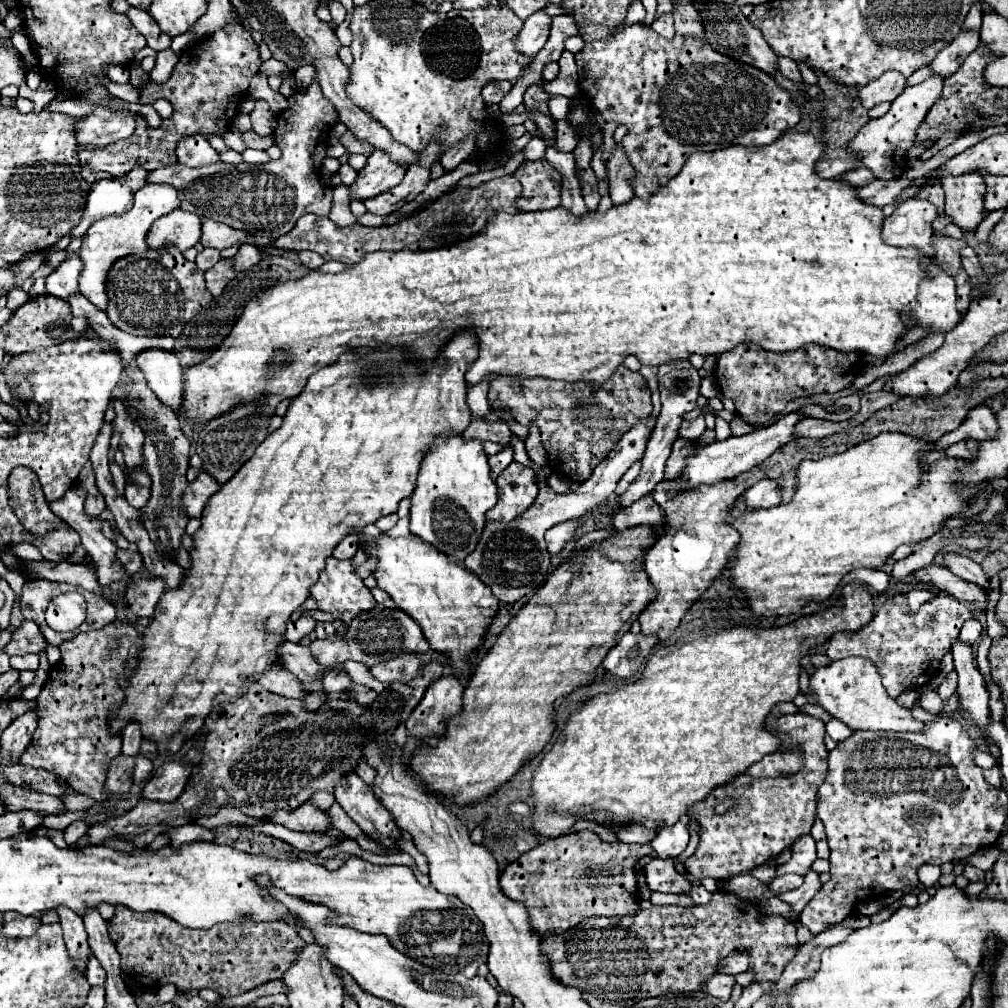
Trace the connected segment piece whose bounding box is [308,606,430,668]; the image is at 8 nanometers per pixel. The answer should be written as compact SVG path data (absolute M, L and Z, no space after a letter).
M374 606L372 610L366 610L364 614L356 616L350 622L350 628L346 634L334 632L332 636L326 636L322 640L312 640L308 648L312 650L312 656L316 658L316 662L320 662L322 666L354 660L372 668L380 662L398 658L400 654L424 654L430 650L430 644L424 638L420 626L406 612L402 612L400 608L384 610L382 606Z

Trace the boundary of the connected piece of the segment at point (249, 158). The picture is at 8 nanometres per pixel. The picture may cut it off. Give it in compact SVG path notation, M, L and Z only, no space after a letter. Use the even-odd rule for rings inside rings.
M246 148L246 150L242 152L242 158L244 158L244 162L248 162L248 164L264 164L264 162L270 160L270 158L266 156L266 152L262 152L262 150L250 150L250 148Z

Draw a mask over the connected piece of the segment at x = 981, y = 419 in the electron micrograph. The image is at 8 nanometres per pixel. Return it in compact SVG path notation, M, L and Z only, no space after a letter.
M980 404L968 412L968 416L960 428L956 428L950 434L944 434L944 438L938 438L938 442L932 448L944 450L966 438L974 438L974 440L982 442L986 438L994 438L996 434L998 434L998 422L996 422L994 414L990 412L990 408L986 404Z

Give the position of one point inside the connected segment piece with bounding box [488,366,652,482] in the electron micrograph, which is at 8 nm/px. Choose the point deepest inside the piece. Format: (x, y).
(575, 418)

